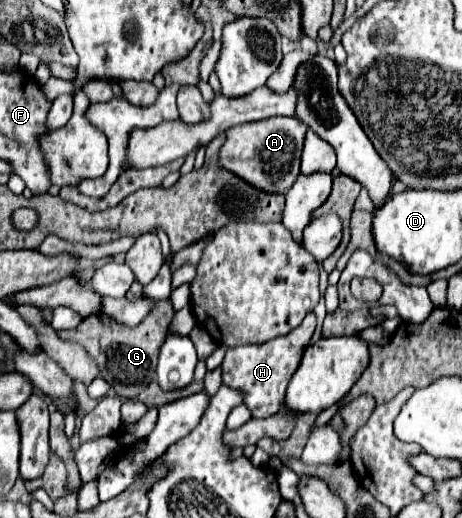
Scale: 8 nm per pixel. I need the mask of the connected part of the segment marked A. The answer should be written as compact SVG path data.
M267 118L265 122L251 122L249 126L239 124L229 130L225 130L225 142L219 150L219 166L223 170L229 170L249 186L267 192L267 194L287 194L289 188L295 184L299 174L299 160L303 150L303 138L305 138L307 126L301 124L297 118Z

